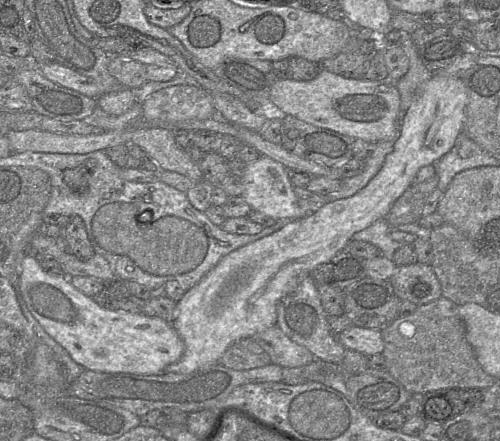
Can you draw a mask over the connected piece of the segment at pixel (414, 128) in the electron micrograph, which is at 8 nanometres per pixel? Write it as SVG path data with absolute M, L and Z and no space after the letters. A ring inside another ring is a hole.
M434 73L410 107L403 113L394 148L376 176L355 195L328 202L309 215L293 220L278 231L244 245L224 256L195 286L186 291L177 302L177 316L172 322L184 343L179 361L169 365L165 372L189 374L219 363L224 352L243 338L253 338L277 323L280 301L297 289L300 278L318 265L328 262L339 250L347 247L353 235L386 218L392 205L415 182L418 171L434 164L454 147L463 132L467 107L467 88L461 78Z

